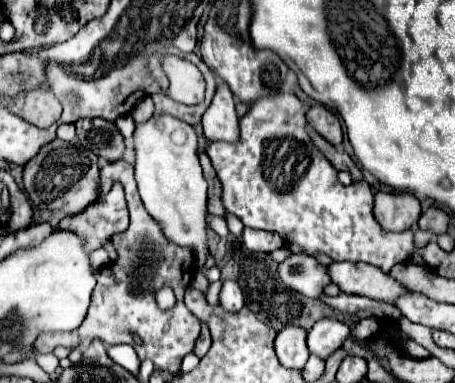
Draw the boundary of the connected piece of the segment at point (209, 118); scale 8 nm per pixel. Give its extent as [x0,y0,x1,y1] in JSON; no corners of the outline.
[202,82,240,144]

